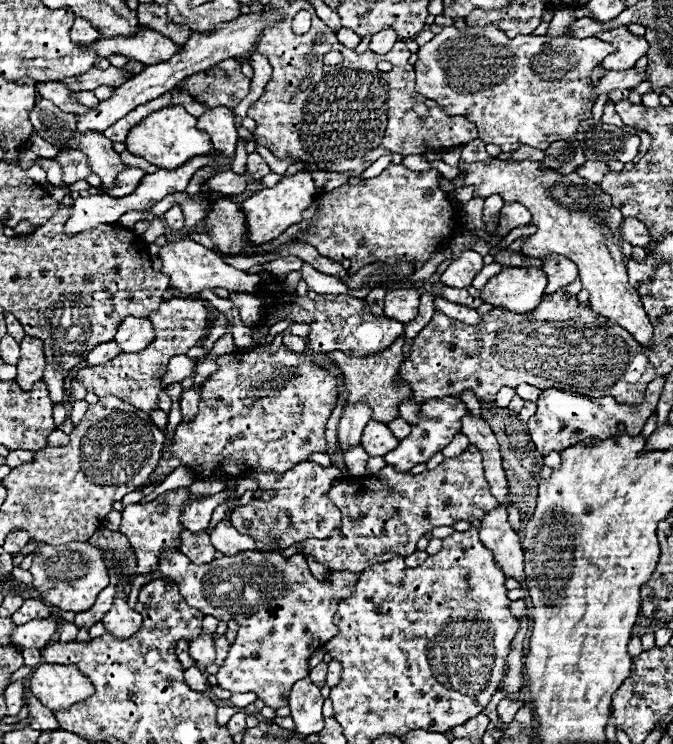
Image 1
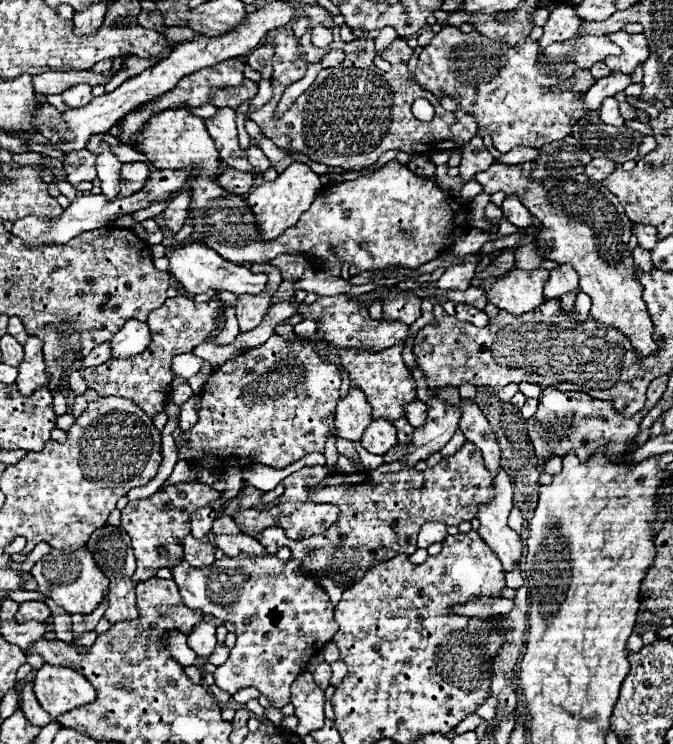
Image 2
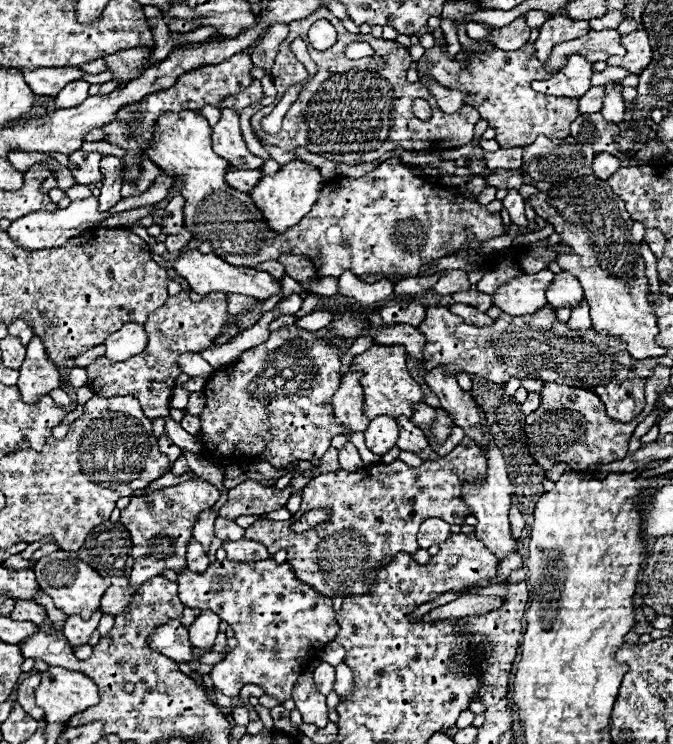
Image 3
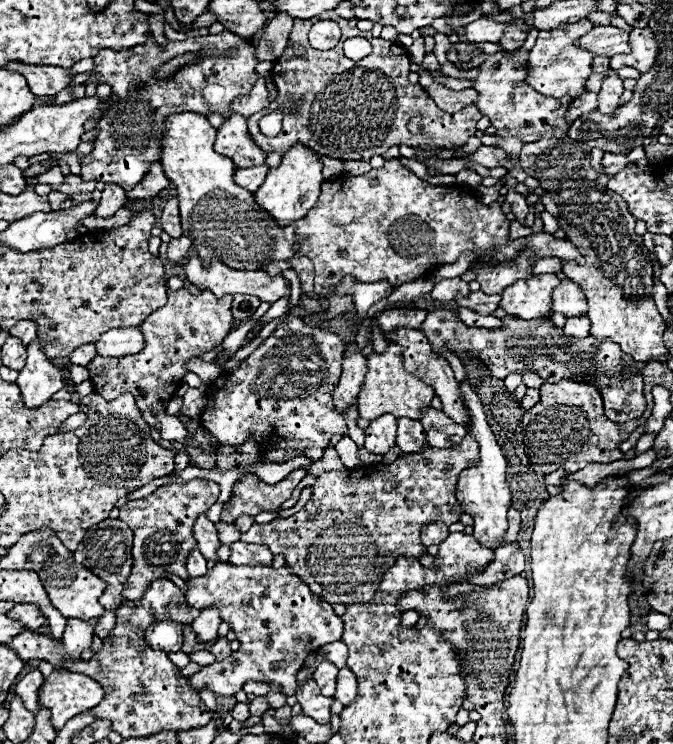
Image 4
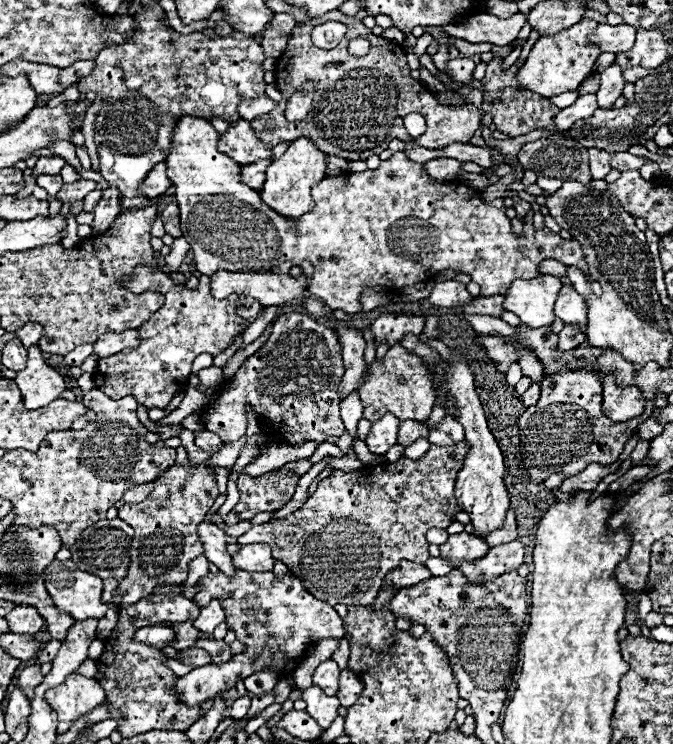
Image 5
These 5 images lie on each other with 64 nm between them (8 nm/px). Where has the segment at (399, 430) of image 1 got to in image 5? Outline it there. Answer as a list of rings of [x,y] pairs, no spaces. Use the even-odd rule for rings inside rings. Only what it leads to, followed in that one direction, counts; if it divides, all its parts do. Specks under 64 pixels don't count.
[[[414,420],[400,422],[400,436],[398,436],[398,444],[400,446],[406,448],[412,442],[416,442],[418,438],[428,438],[426,424],[420,424],[420,422],[414,422]]]

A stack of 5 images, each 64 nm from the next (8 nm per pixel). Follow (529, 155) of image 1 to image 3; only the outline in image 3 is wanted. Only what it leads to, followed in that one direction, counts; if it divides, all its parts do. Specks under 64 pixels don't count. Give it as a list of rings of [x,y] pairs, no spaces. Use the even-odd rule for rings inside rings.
[[[500,148],[496,152],[484,150],[484,162],[490,170],[496,168],[520,168],[522,160],[522,148]]]

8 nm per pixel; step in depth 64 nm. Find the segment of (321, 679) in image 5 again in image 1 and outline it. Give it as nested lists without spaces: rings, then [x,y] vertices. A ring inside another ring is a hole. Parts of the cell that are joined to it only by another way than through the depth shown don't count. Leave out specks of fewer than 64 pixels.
[[[320,662],[314,670],[310,670],[310,678],[312,678],[312,682],[314,682],[318,688],[326,686],[326,670],[328,670],[328,664],[326,664],[326,662]]]

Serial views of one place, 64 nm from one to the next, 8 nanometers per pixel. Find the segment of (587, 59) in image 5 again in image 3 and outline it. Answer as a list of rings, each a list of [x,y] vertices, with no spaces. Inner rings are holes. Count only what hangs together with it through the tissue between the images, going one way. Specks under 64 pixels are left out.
[[[554,16],[540,28],[539,36],[534,42],[536,46],[534,56],[546,64],[556,44],[574,40],[576,36],[584,36],[588,30],[590,30],[588,20],[568,20],[566,16]],[[572,54],[566,58],[566,66],[560,72],[556,72],[546,80],[532,82],[532,88],[548,96],[580,98],[584,96],[584,92],[588,92],[590,78],[592,78],[592,62],[588,62],[580,54]]]

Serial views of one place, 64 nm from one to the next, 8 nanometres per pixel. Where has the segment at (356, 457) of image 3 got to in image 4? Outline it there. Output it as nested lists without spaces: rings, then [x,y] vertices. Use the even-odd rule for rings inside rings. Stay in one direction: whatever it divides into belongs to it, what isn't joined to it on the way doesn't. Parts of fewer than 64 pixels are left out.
[[[344,436],[334,448],[346,469],[360,466],[358,446],[348,436]]]

